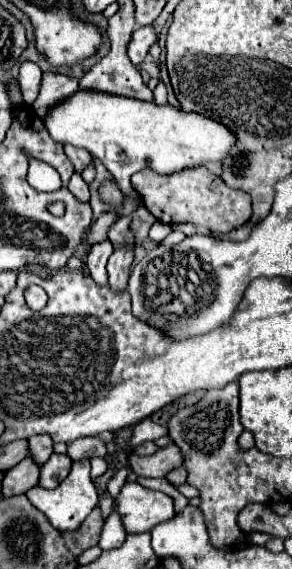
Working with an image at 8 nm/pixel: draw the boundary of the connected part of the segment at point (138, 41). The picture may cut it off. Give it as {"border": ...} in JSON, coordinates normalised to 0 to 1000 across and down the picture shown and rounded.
{"border":[[[486,46],[486,49],[459,53],[459,60],[452,60],[445,74],[438,74],[438,102],[445,102],[445,109],[459,116],[473,116],[500,102],[514,81],[534,70],[541,70],[541,63],[534,63],[527,49],[514,49],[514,46]]]}

